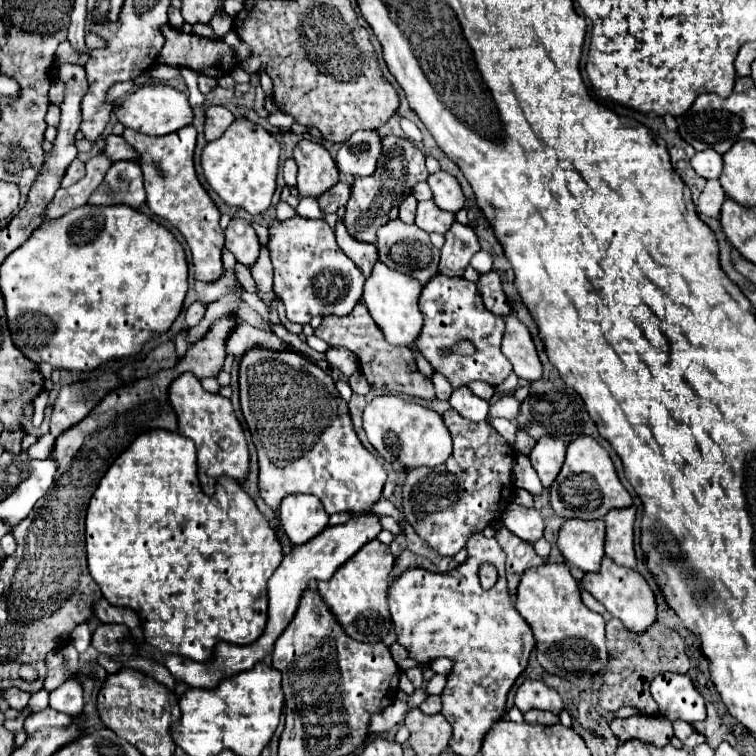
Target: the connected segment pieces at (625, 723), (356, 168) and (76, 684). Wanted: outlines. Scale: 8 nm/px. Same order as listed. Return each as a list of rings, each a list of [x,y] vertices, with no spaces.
[[[633,715],[627,719],[613,719],[611,731],[619,741],[639,739],[647,745],[665,747],[673,737],[671,721],[663,715],[659,717],[645,717],[645,715]]]
[[[361,129],[353,133],[337,153],[337,169],[345,175],[373,175],[381,157],[381,139],[379,131]]]
[[[69,679],[57,691],[51,691],[49,705],[55,711],[77,717],[83,711],[83,685],[79,679]]]

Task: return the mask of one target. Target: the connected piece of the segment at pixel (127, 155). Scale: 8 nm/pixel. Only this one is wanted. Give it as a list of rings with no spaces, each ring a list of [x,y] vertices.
[[[117,135],[107,137],[107,145],[105,145],[103,153],[105,153],[111,161],[139,161],[139,153],[137,153],[129,143],[125,143],[123,137],[117,137]]]

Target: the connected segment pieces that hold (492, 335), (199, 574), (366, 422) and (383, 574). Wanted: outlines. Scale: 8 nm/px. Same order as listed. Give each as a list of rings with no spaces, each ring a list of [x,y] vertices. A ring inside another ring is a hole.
[[[439,273],[423,287],[419,297],[419,309],[423,313],[425,323],[417,339],[417,349],[431,363],[435,373],[447,377],[453,389],[459,389],[475,379],[497,387],[509,377],[513,369],[509,359],[501,353],[501,339],[505,331],[503,317],[493,315],[485,309],[475,283],[463,277],[447,277]],[[461,339],[469,339],[475,345],[475,355],[459,355],[459,353],[451,353],[449,357],[439,355],[443,347],[451,347]]]
[[[153,429],[153,431],[147,431],[145,435],[139,435],[115,459],[115,463],[109,467],[109,471],[101,479],[97,491],[93,493],[93,499],[89,501],[85,525],[87,525],[89,573],[99,583],[103,597],[111,605],[133,609],[141,619],[141,629],[143,629],[145,641],[151,643],[161,653],[175,653],[175,655],[183,655],[183,657],[203,663],[203,661],[213,659],[213,649],[219,641],[227,641],[227,643],[235,643],[235,645],[251,645],[263,633],[265,623],[267,623],[267,581],[283,559],[281,543],[279,543],[273,527],[259,513],[253,499],[241,489],[241,485],[235,479],[221,477],[213,497],[207,497],[201,491],[199,477],[197,477],[197,451],[195,451],[195,443],[191,439],[187,439],[179,433],[161,431],[161,429]]]
[[[395,395],[375,397],[363,411],[363,429],[375,451],[387,461],[401,461],[405,467],[435,467],[445,463],[451,453],[451,435],[443,425],[443,419],[413,401],[405,401]]]
[[[373,539],[361,547],[347,563],[343,563],[329,581],[319,581],[319,593],[335,613],[337,621],[349,637],[355,641],[381,641],[391,629],[391,615],[387,605],[389,573],[395,565],[395,557],[387,545]]]

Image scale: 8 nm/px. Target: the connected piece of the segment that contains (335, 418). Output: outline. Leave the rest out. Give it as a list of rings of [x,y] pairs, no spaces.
[[[251,349],[241,359],[239,389],[241,409],[259,453],[259,495],[273,509],[275,515],[281,501],[293,493],[317,495],[329,515],[341,511],[367,513],[371,505],[381,499],[387,473],[381,461],[371,455],[359,441],[351,423],[349,407],[337,393],[335,381],[325,369],[297,353]]]

